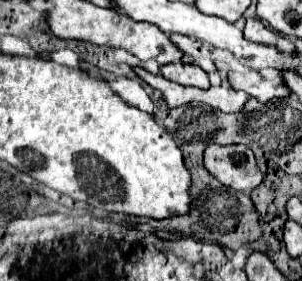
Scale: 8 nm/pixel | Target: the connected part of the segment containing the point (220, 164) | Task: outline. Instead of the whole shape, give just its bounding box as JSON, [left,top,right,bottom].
[203,144,263,192]

